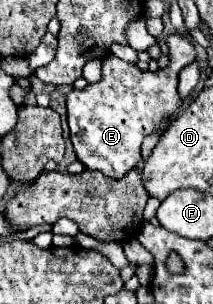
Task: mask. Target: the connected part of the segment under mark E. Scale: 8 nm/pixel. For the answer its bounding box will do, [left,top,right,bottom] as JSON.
[66,33,196,179]

